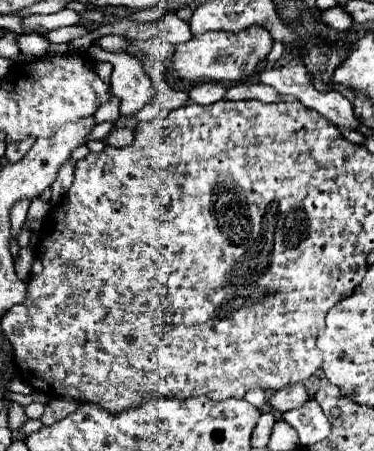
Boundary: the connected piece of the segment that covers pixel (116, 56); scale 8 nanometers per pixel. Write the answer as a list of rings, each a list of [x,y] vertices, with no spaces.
[[[90,45],[88,55],[94,61],[110,61],[114,65],[110,89],[120,99],[120,113],[132,117],[152,97],[152,81],[144,71],[144,65],[128,53],[108,53],[100,45]]]

